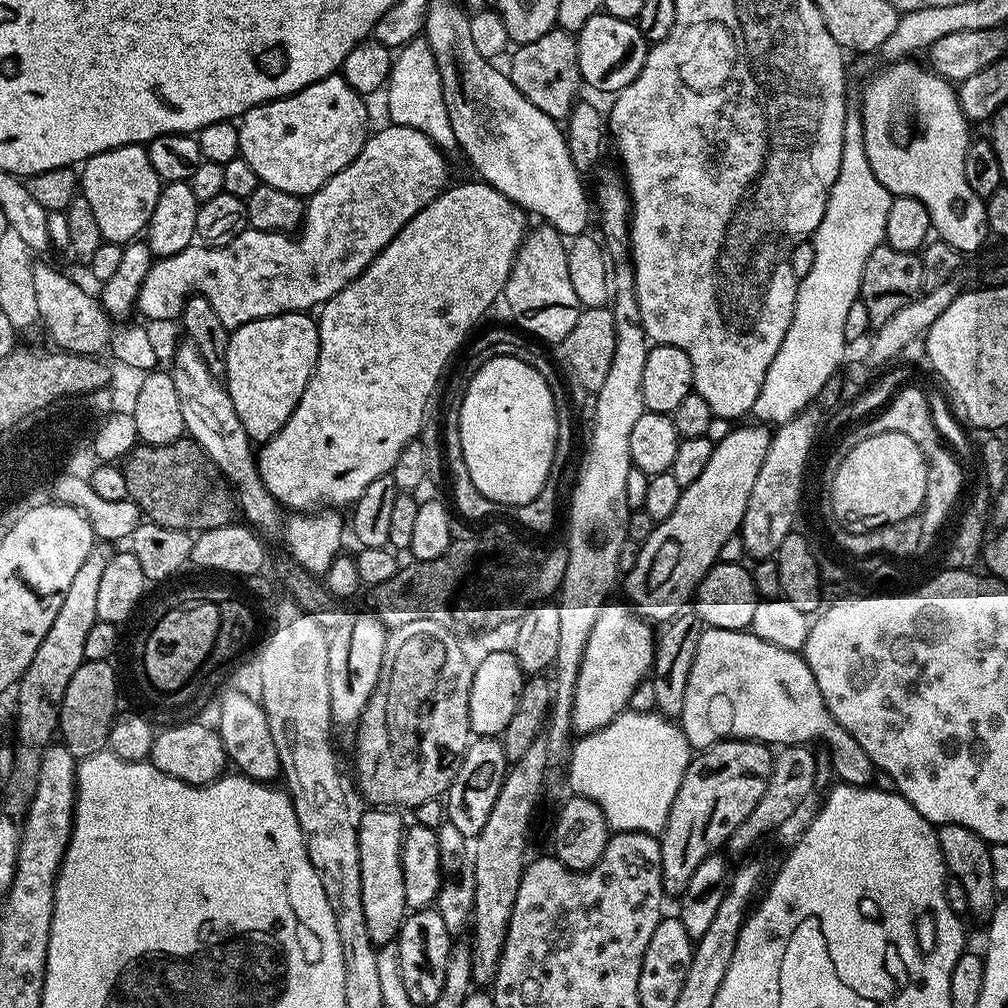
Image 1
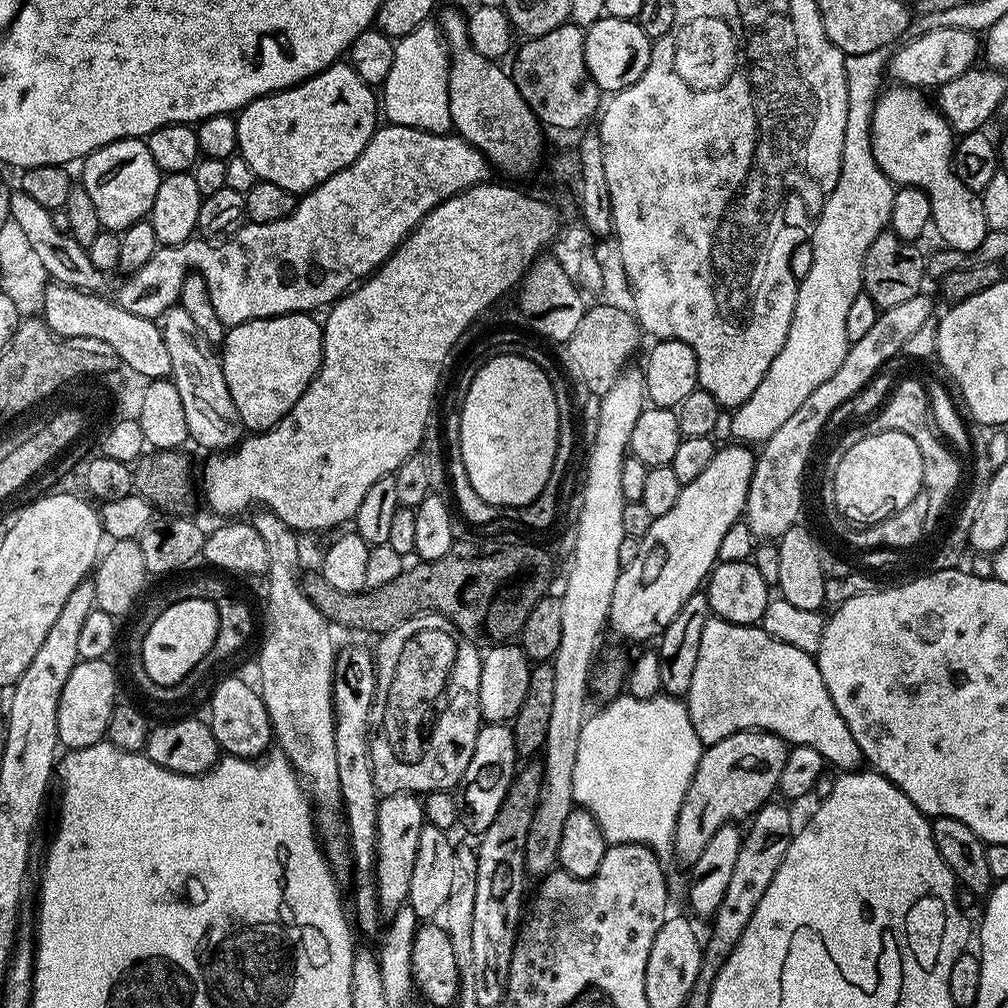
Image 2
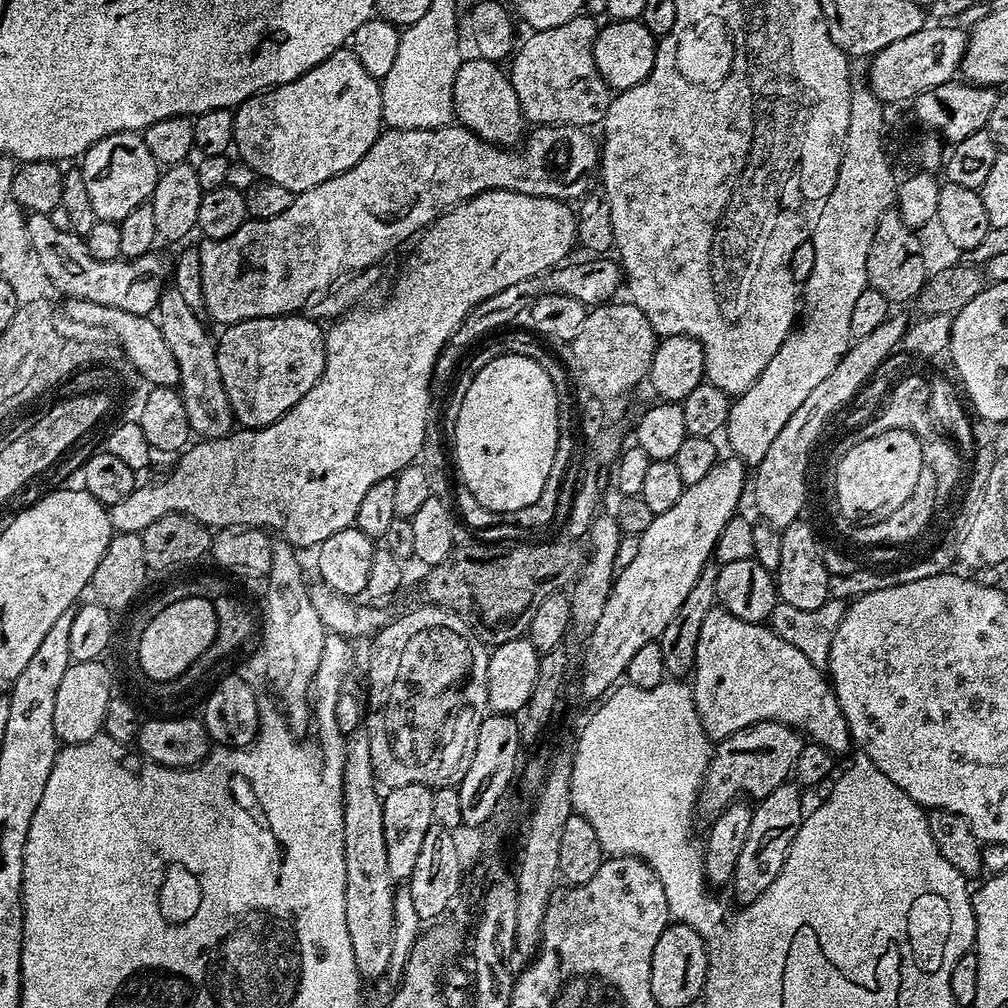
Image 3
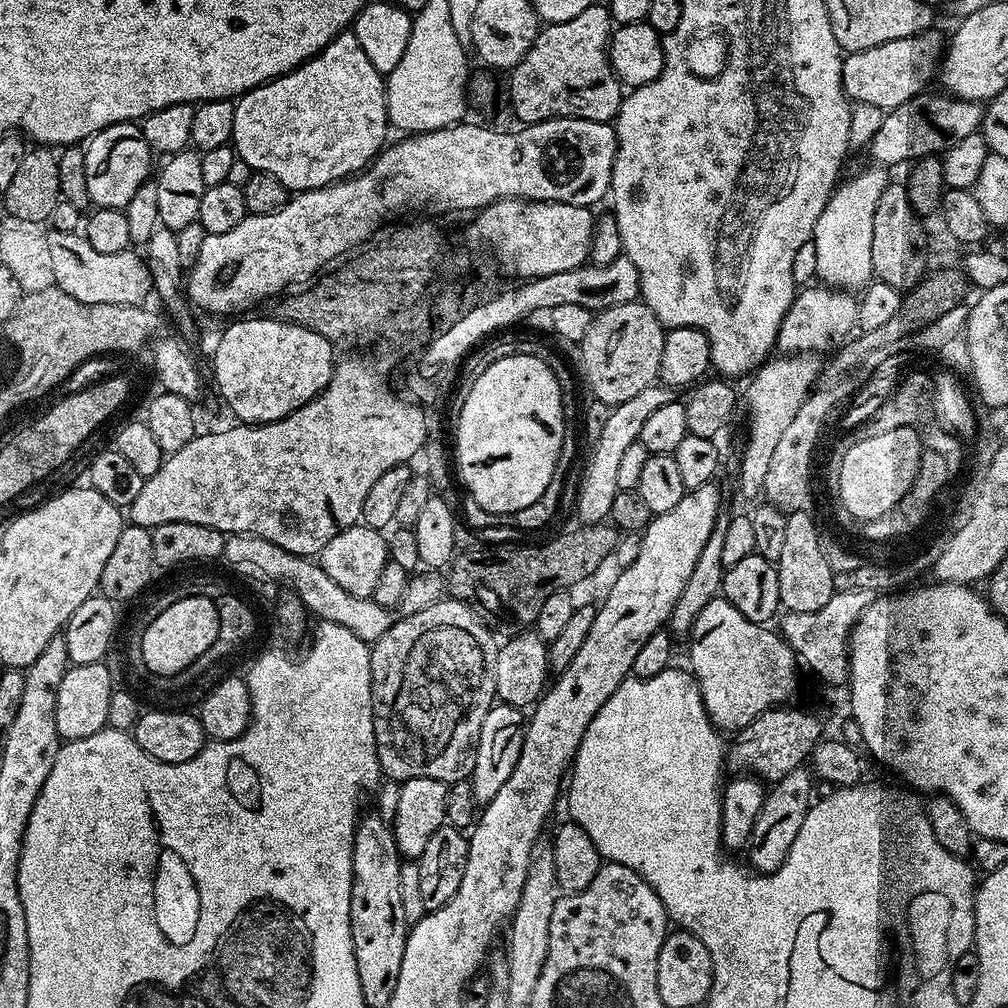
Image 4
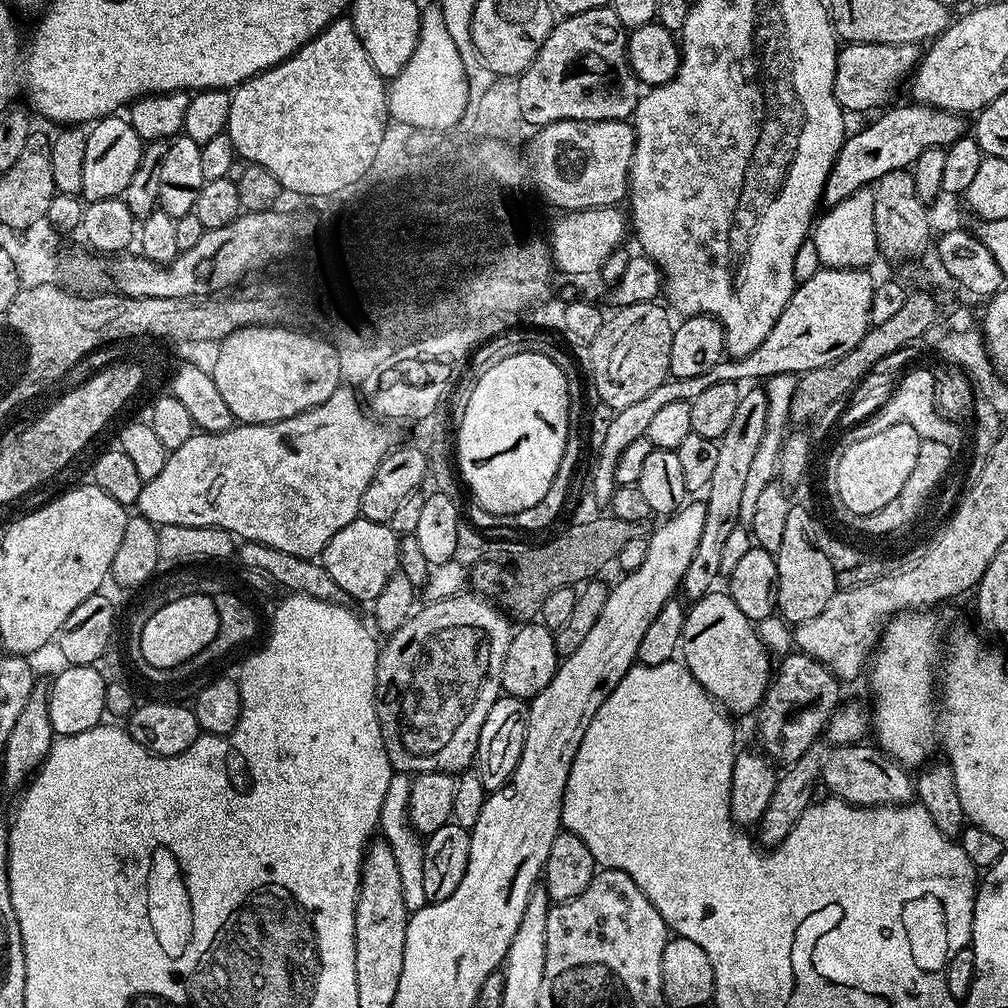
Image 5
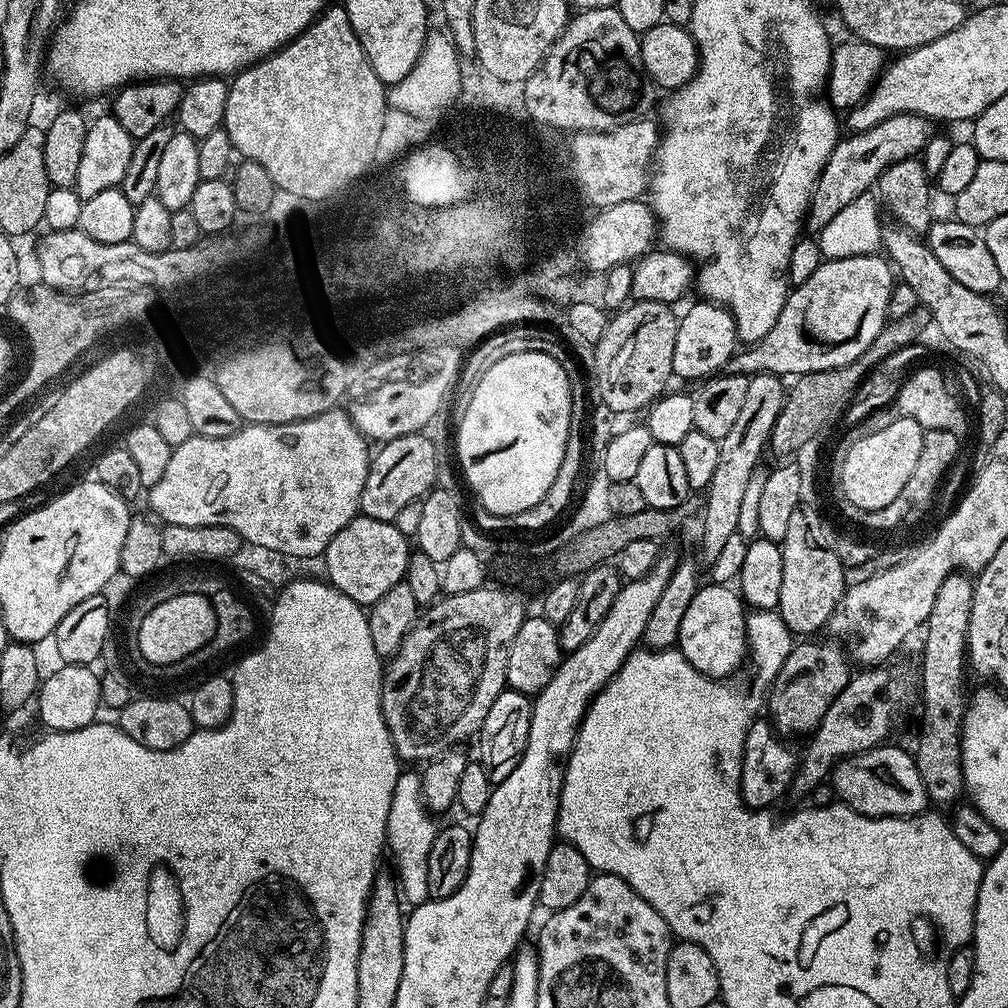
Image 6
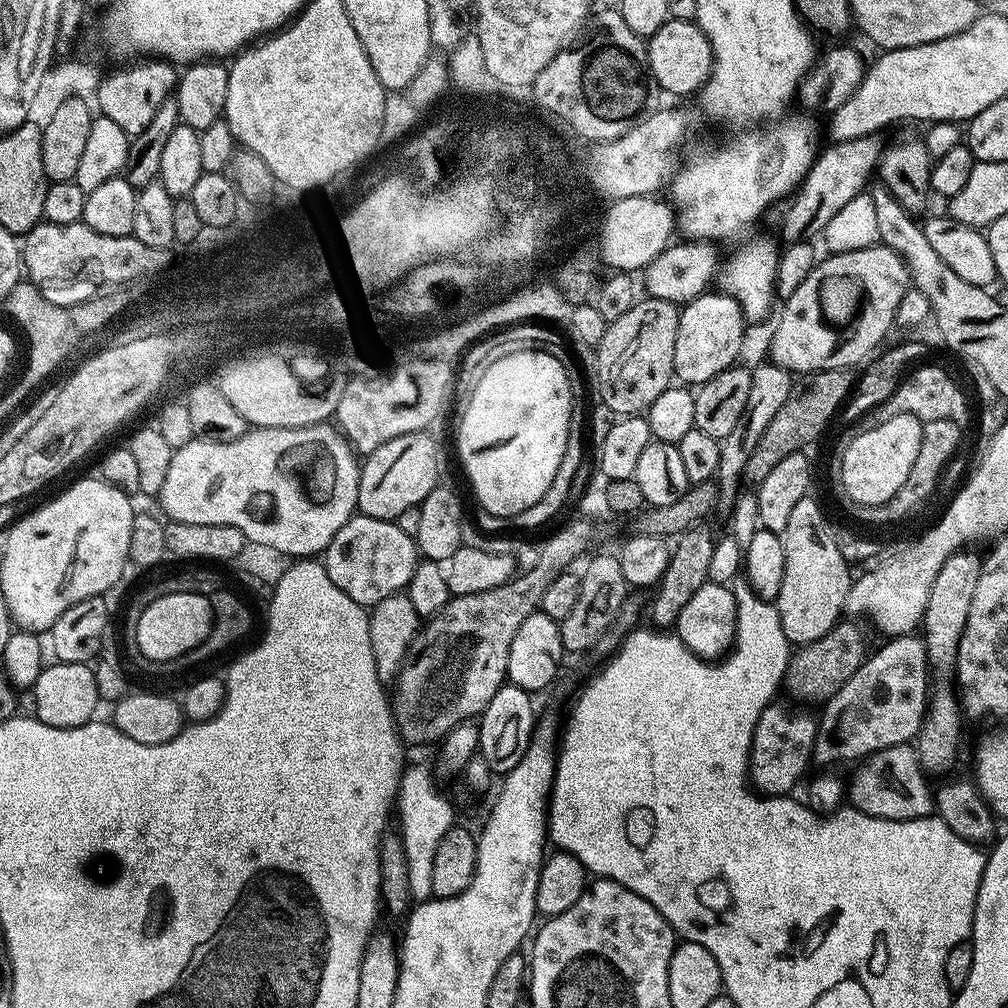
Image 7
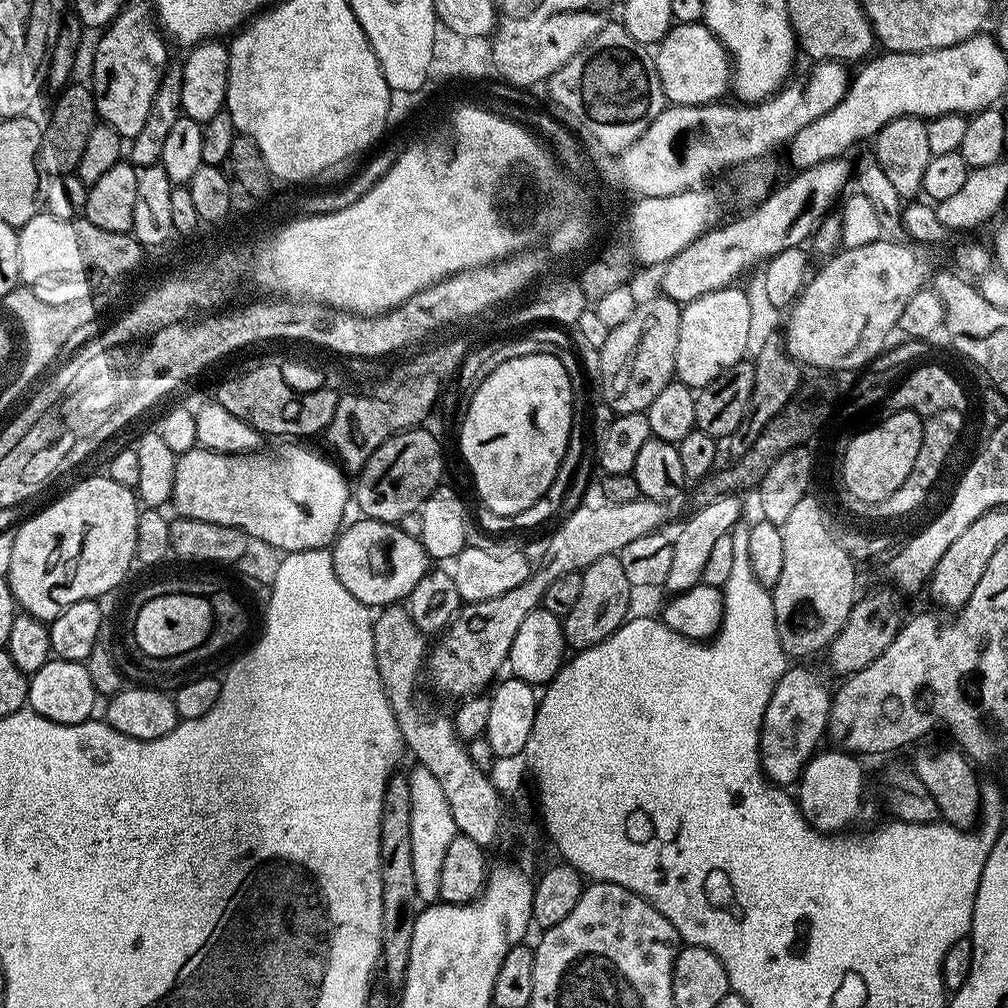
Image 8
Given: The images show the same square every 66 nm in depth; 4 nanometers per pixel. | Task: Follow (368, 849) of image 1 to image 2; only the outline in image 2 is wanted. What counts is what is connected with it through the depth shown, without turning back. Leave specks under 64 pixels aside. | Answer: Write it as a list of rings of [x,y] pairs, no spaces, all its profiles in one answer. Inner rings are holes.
[[[399,792],[381,799],[376,823],[376,893],[385,917],[393,916],[408,899],[410,878],[414,875],[414,858],[418,852],[418,834],[422,834],[425,823],[424,805],[419,795]]]

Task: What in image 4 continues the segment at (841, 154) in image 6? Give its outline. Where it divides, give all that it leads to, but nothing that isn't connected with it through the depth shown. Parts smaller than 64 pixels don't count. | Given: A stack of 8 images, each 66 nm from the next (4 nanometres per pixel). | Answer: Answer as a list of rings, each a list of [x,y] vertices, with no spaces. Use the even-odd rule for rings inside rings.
[[[921,94],[902,102],[902,106],[891,109],[885,115],[882,126],[872,135],[870,151],[877,165],[904,164],[915,162],[921,156],[943,154],[954,142],[970,138],[970,134],[980,132],[986,111],[978,100],[963,100],[951,94],[928,96]]]

